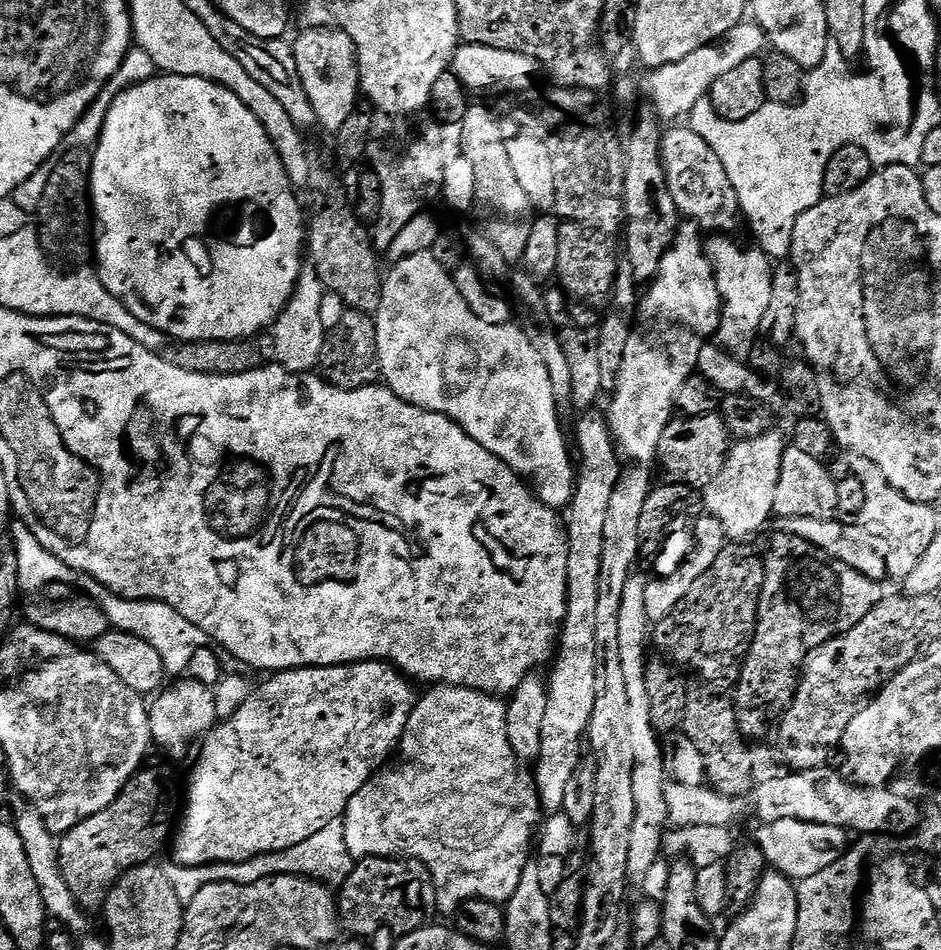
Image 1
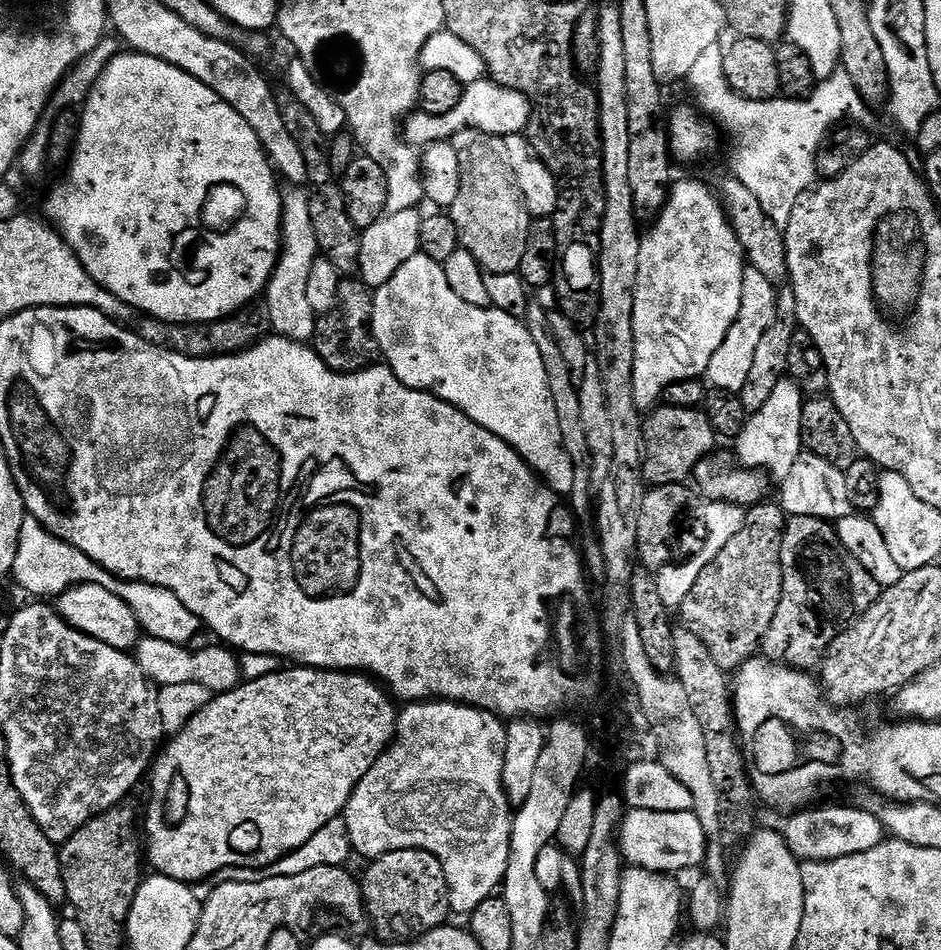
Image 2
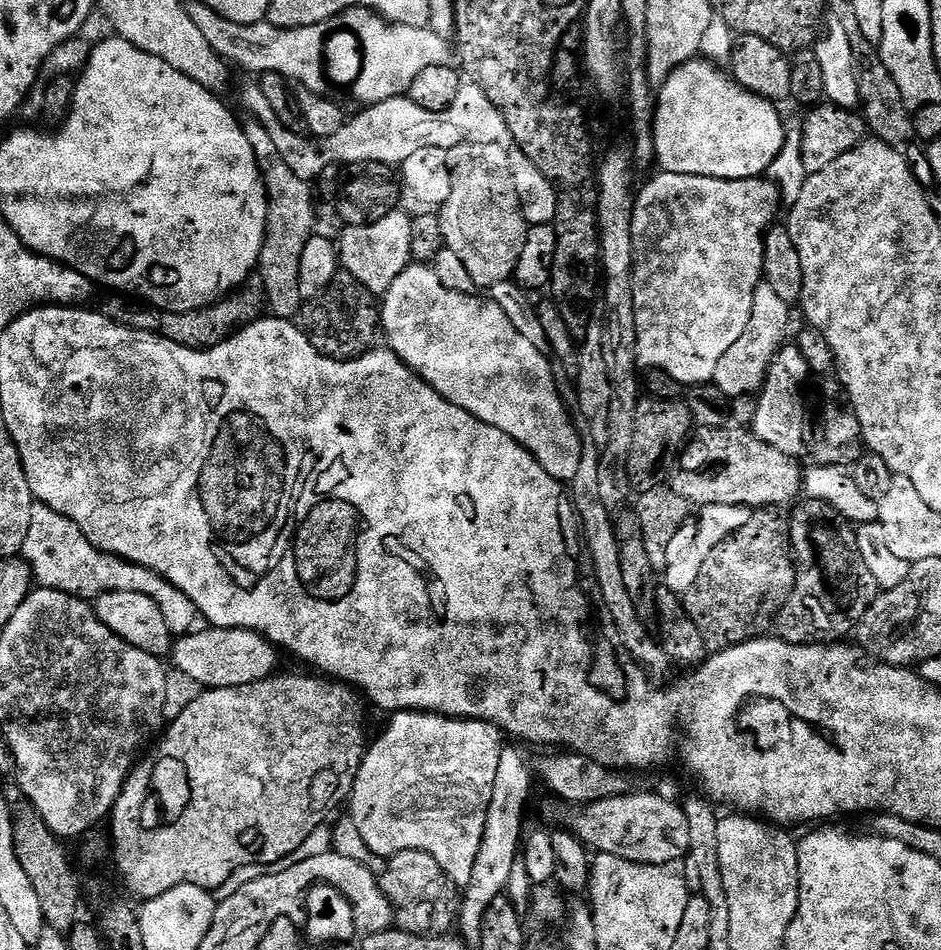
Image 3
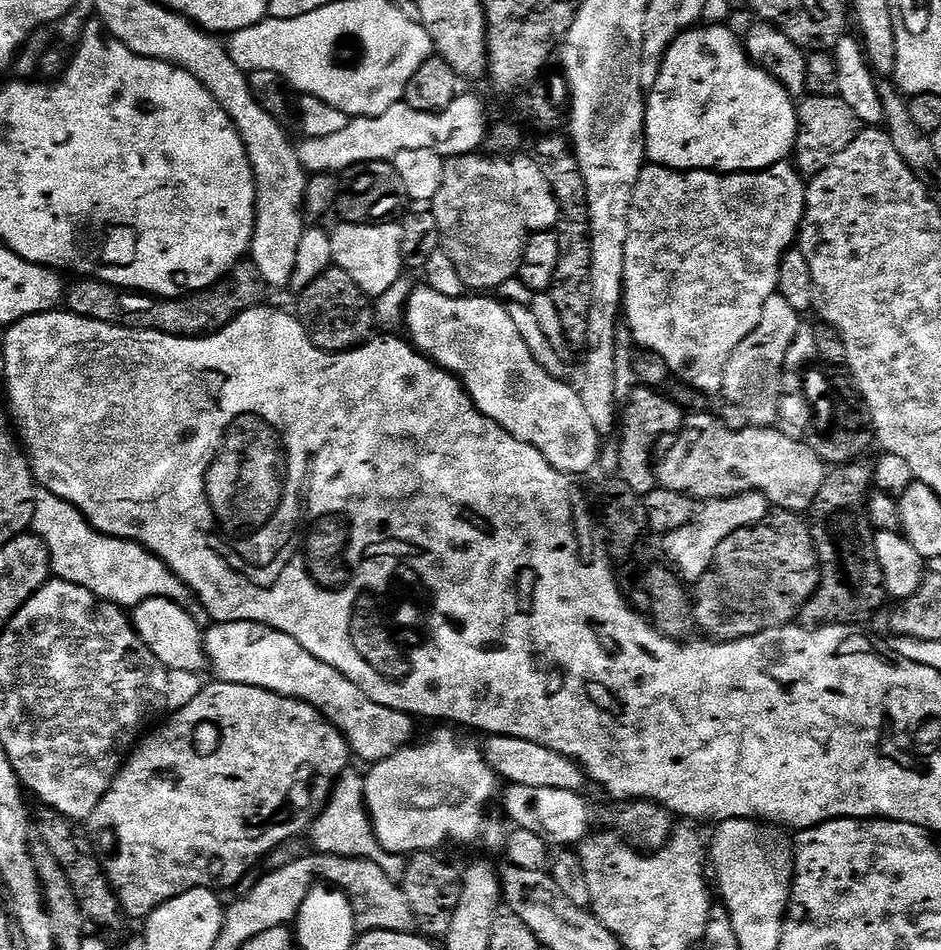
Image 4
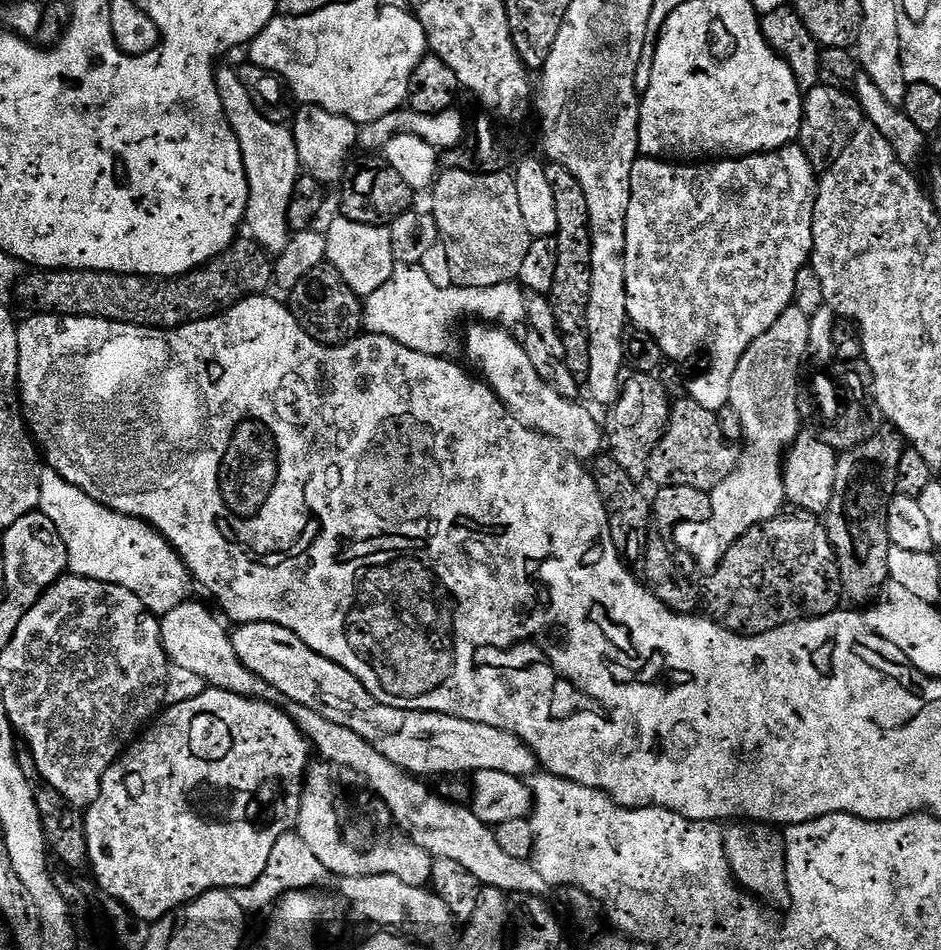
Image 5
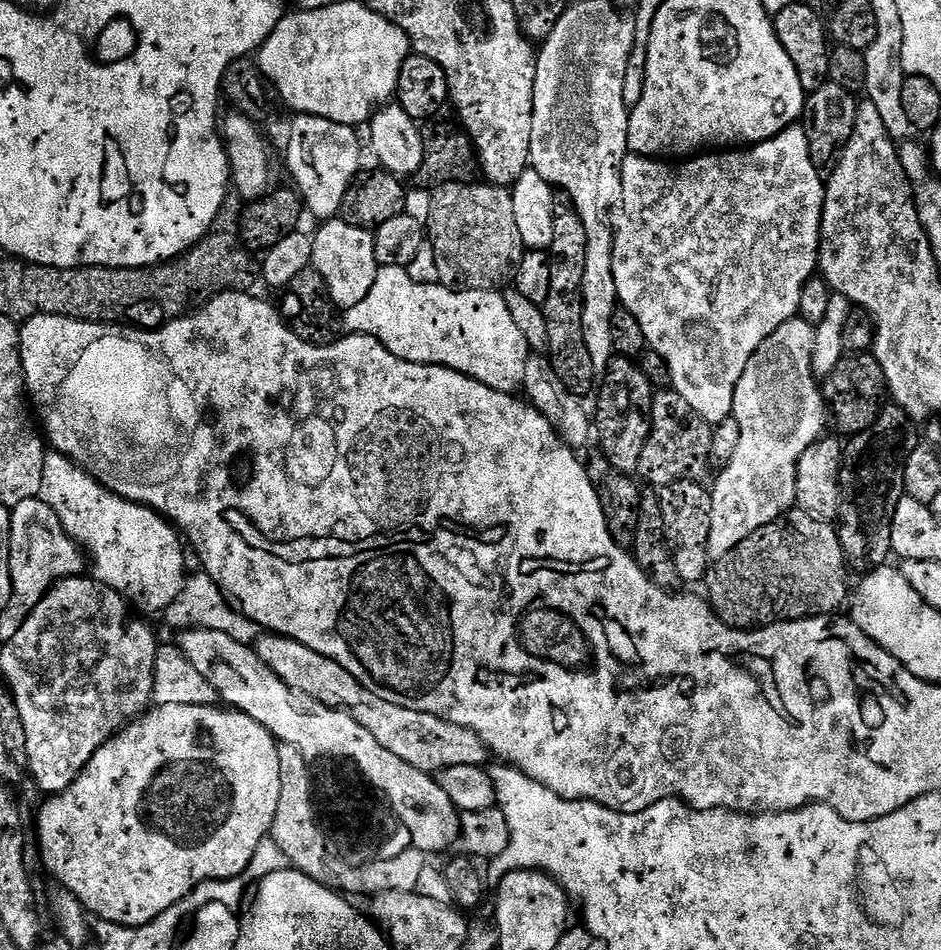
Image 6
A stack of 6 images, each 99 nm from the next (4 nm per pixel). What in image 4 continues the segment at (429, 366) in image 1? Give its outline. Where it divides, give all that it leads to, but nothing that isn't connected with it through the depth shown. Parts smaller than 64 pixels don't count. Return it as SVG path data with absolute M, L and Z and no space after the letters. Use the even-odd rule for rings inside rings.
M435 286L413 287L408 295L408 306L404 309L403 323L408 324L406 336L416 351L423 352L432 363L452 373L463 383L477 410L514 434L514 438L534 446L534 450L538 450L550 466L573 478L580 478L592 467L595 469L601 454L602 438L586 415L586 406L582 406L579 391L564 380L556 380L549 372L542 370L538 362L534 362L534 354L530 354L526 342L522 342L507 307L499 299L491 300L488 294L452 295L456 294L449 294Z

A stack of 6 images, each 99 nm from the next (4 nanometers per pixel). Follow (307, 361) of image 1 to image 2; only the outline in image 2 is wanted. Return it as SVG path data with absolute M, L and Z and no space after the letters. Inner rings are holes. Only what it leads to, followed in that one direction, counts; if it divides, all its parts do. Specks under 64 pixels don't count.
M292 186L283 193L282 199L284 205L280 215L280 256L276 259L272 277L268 279L268 286L264 289L262 303L268 307L266 320L275 335L285 336L287 340L308 342L316 335L318 313L310 310L306 281L310 278L311 267L320 256L320 247L318 238L314 238L314 222L310 222L307 191Z

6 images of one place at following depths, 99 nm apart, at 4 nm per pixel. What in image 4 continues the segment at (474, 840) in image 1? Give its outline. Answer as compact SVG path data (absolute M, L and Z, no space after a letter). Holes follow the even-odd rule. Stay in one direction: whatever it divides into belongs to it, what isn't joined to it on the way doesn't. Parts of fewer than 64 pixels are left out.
M432 732L428 740L400 748L390 758L377 760L369 768L372 769L364 776L364 805L368 807L368 819L372 821L372 833L385 852L402 857L417 852L436 852L447 840L468 844L481 835L486 823L484 811L492 800L498 777L477 745L475 748L459 740L452 732Z

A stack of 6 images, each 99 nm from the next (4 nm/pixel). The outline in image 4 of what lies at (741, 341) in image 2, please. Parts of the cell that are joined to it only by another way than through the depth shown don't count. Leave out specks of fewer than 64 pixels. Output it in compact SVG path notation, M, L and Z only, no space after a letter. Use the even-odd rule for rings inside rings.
M778 294L770 297L766 310L762 310L762 322L754 326L754 334L742 338L742 342L738 342L738 350L734 350L734 354L730 354L730 362L726 362L722 378L723 399L746 410L746 418L753 428L771 428L777 423L782 399L780 376L785 375L786 352L801 323L801 313L796 312L786 298Z

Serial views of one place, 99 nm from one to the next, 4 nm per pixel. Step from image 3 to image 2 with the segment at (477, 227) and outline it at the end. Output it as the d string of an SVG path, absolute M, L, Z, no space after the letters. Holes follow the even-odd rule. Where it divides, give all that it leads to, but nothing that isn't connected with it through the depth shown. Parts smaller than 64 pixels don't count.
M467 128L464 132L453 134L450 143L458 154L460 167L458 198L454 198L450 209L460 247L477 260L485 273L519 273L534 217L528 213L522 198L504 137Z

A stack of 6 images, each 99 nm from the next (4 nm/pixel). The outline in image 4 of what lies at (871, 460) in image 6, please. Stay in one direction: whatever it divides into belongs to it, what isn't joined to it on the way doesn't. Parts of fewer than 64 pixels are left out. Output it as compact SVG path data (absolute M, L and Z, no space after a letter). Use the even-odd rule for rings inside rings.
M864 462L837 467L818 490L810 509L812 541L820 563L820 585L812 599L800 611L799 623L804 626L826 624L859 625L875 608L886 601L882 566L876 557L876 537L868 518L868 497L874 488L874 472Z

